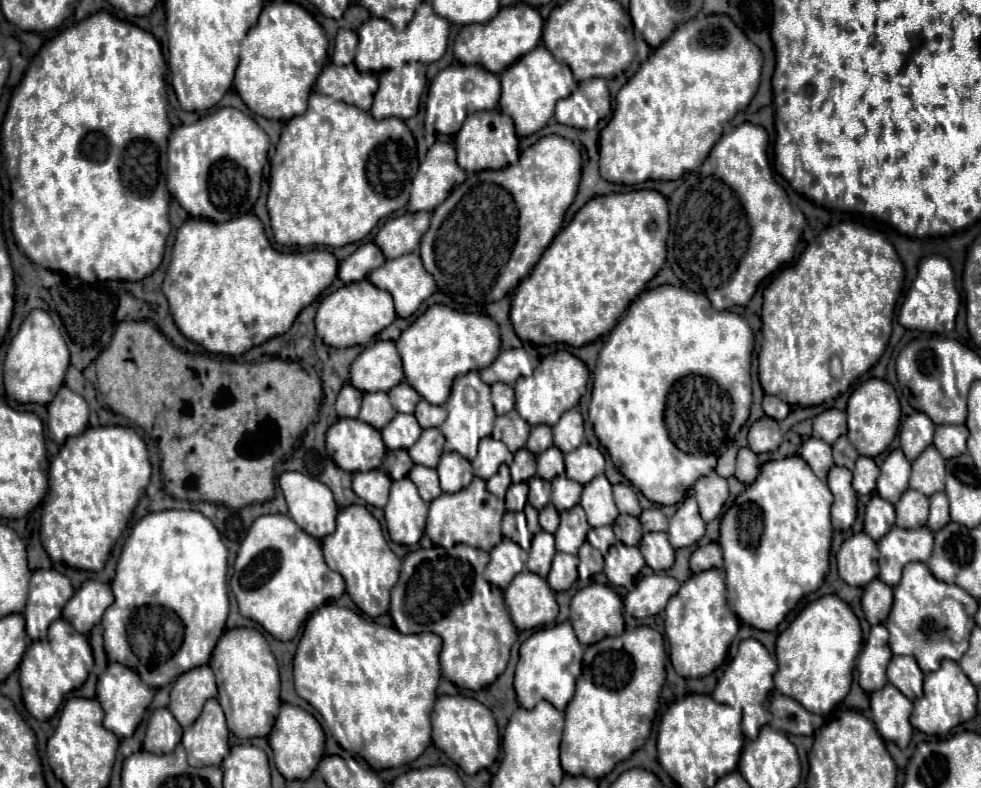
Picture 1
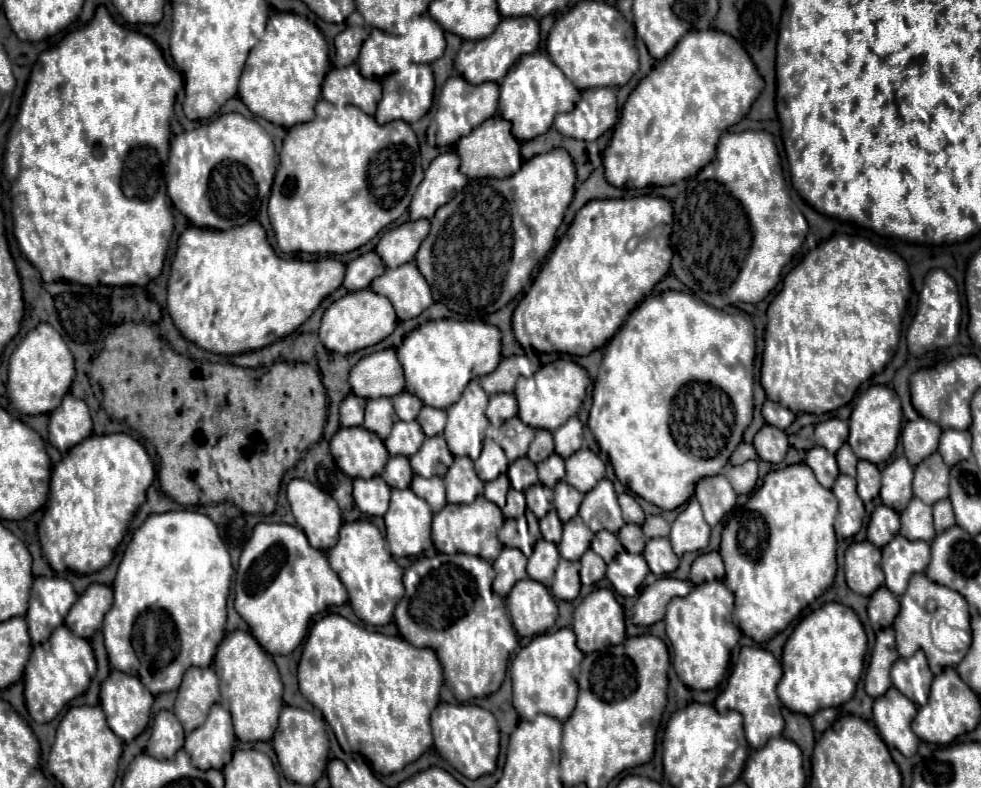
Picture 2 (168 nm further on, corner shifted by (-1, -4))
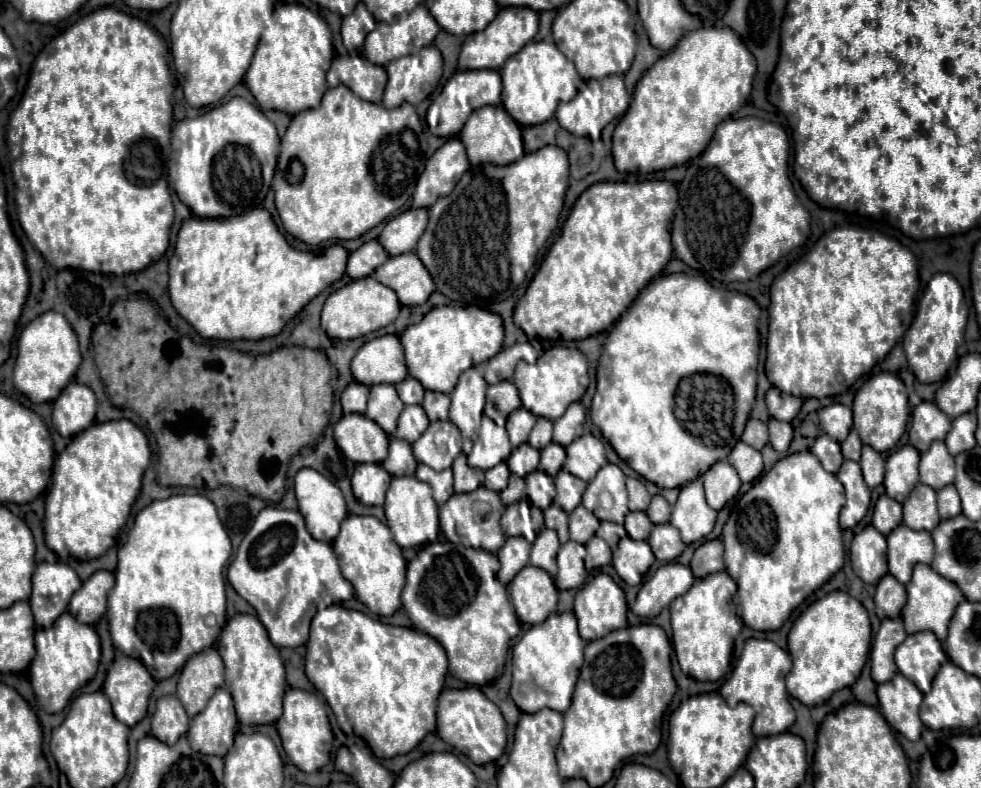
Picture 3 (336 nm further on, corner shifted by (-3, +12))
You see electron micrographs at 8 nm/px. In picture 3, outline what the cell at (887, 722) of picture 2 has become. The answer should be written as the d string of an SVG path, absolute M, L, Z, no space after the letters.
M899 672L885 684L877 686L879 708L889 726L901 732L907 740L919 740L923 724L917 716L923 700L921 690Z

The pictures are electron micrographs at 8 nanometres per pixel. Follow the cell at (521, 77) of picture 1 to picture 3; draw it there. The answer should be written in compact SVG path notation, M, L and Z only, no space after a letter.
M529 42L517 54L513 54L501 68L503 80L503 106L521 126L543 124L553 118L559 102L571 102L577 94L581 76L575 64L563 56L553 42Z

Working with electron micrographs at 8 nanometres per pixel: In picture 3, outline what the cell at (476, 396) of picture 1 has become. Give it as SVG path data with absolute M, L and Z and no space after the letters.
M473 366L459 376L457 386L449 394L451 398L449 420L461 430L463 438L469 438L473 442L477 440L477 428L483 416L485 392L487 392L487 382L481 376L481 372Z

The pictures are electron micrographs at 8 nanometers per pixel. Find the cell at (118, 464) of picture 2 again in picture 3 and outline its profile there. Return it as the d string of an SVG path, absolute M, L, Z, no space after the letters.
M127 418L93 424L85 432L79 432L55 460L43 522L47 548L61 558L67 548L69 556L79 560L93 560L105 554L115 544L121 526L127 522L131 514L131 506L141 490L143 472L149 468L149 464L151 464L151 448L147 436Z

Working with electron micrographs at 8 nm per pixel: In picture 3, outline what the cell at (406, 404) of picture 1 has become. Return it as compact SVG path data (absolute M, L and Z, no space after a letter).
M407 376L403 382L399 382L397 386L397 394L401 396L403 404L421 404L425 388L421 386L419 380L415 380L413 376Z

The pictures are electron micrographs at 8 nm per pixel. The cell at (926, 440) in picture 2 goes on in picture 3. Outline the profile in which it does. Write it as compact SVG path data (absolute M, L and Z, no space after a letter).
M921 402L913 408L911 426L909 426L909 444L919 452L925 452L933 440L943 440L949 432L949 416L937 408L933 402Z

